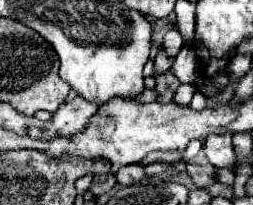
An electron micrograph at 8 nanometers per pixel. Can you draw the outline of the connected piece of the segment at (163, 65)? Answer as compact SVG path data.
M161 48L161 51L157 53L155 57L155 71L153 71L153 77L155 75L161 75L161 73L167 73L171 69L171 63L175 61L173 57L167 57L164 49Z

